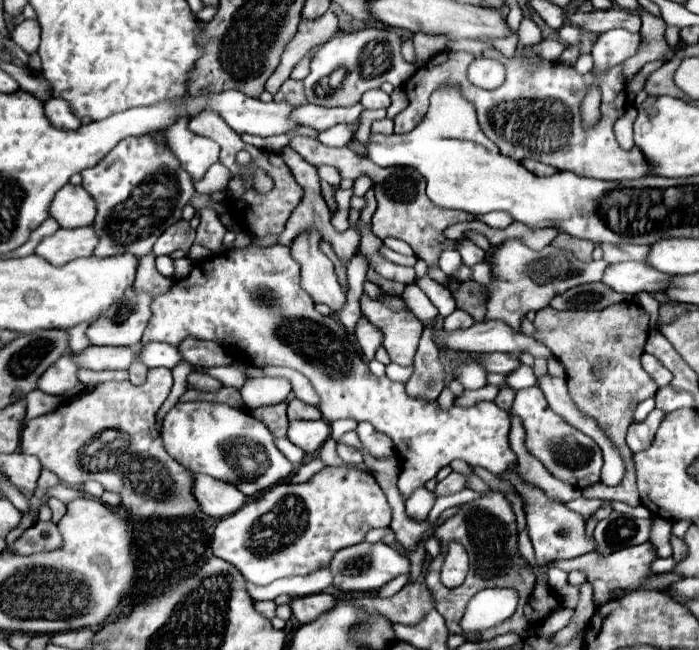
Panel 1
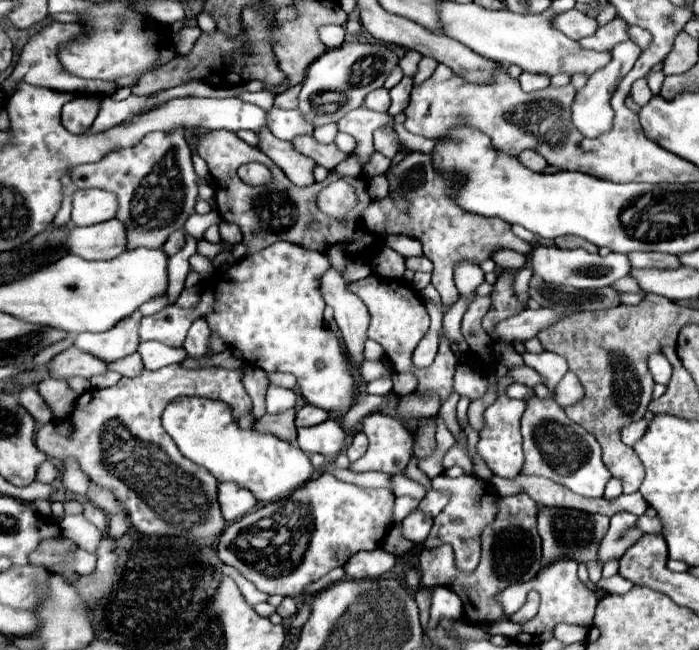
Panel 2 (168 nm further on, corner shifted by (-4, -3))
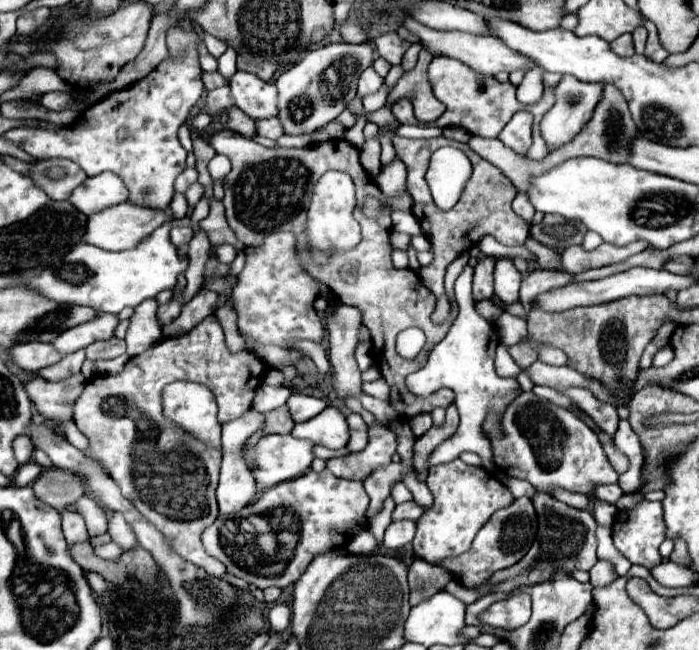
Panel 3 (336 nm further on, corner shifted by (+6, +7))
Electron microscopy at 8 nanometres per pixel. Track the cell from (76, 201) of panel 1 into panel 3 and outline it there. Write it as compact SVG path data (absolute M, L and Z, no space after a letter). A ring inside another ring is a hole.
M102 173L96 177L86 179L86 183L82 183L78 189L74 189L70 203L90 215L90 213L98 213L110 205L118 205L124 203L128 199L128 189L124 185L124 181L116 175L116 173Z

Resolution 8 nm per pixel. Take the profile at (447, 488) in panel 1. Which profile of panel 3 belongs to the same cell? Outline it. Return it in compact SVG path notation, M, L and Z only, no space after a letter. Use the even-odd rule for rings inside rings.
M408 501L408 503L400 503L394 509L392 521L402 521L402 519L410 519L410 521L418 521L418 517L422 515L422 507L416 501Z

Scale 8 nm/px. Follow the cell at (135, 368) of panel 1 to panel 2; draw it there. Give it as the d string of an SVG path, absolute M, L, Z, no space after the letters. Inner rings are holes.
M132 353L132 355L128 355L126 359L118 359L118 361L108 363L108 369L132 379L132 377L136 377L136 375L140 375L140 373L144 371L144 365L142 365L140 355L138 355L138 353Z

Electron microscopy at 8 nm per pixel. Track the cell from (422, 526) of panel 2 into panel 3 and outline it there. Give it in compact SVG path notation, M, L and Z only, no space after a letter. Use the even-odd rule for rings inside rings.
M394 521L386 529L382 545L392 551L398 551L398 549L410 545L410 541L414 539L414 525L416 525L414 521Z

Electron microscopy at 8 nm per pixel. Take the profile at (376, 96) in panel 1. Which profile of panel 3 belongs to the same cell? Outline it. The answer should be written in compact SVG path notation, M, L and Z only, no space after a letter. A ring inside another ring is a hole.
M372 67L364 69L364 71L362 71L362 77L360 77L360 83L358 83L358 95L364 97L364 95L368 95L368 93L374 93L374 91L382 85L382 81L384 81L384 79L382 79Z

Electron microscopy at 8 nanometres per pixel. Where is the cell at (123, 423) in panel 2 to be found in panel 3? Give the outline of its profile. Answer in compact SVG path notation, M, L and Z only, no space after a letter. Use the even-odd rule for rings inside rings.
M210 315L192 331L180 337L166 337L158 341L154 347L150 347L148 351L144 351L142 355L132 357L120 373L100 375L88 381L82 397L74 405L74 421L78 429L90 439L90 451L106 465L110 477L116 481L122 495L130 499L150 523L158 525L158 529L172 541L176 553L180 553L186 561L204 567L210 575L216 577L222 577L226 573L226 567L204 551L200 537L204 529L214 521L214 517L218 517L216 487L218 487L222 453L220 449L208 449L208 445L200 445L196 437L192 437L184 429L178 429L178 425L174 425L172 421L166 421L166 417L162 415L162 389L174 381L194 381L206 385L216 397L218 421L228 423L252 407L252 399L258 389L258 383L252 381L252 371L248 363L258 363L258 381L262 383L268 371L264 361L252 351L232 353L226 347L224 331L220 323Z

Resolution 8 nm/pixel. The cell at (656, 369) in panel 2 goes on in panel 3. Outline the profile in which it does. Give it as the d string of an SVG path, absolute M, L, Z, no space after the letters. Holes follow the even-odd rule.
M664 347L662 351L658 351L658 353L654 355L652 365L654 365L654 367L664 367L664 365L668 365L672 359L674 359L674 349L672 349L672 347Z

